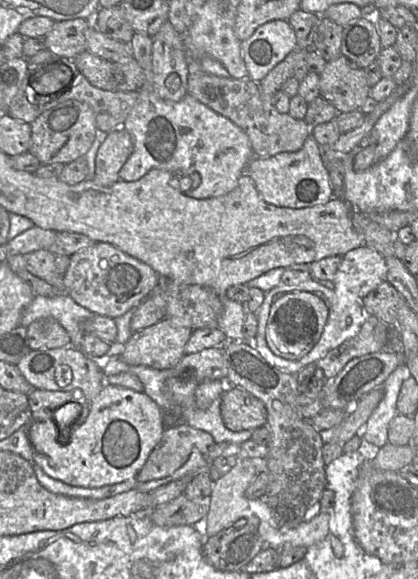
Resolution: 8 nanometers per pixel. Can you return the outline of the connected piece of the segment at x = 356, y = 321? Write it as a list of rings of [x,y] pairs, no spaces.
[[[368,246],[352,249],[342,256],[342,261],[333,280],[320,281],[327,290],[332,292],[332,296],[328,296],[329,316],[320,339],[308,354],[299,360],[288,360],[275,355],[270,350],[266,341],[266,327],[273,304],[270,304],[271,299],[266,298],[256,313],[258,320],[257,333],[254,340],[248,343],[274,367],[286,373],[296,375],[302,368],[305,368],[310,363],[316,363],[331,350],[359,332],[369,316],[363,299],[384,281],[387,281],[387,266],[384,257]]]

